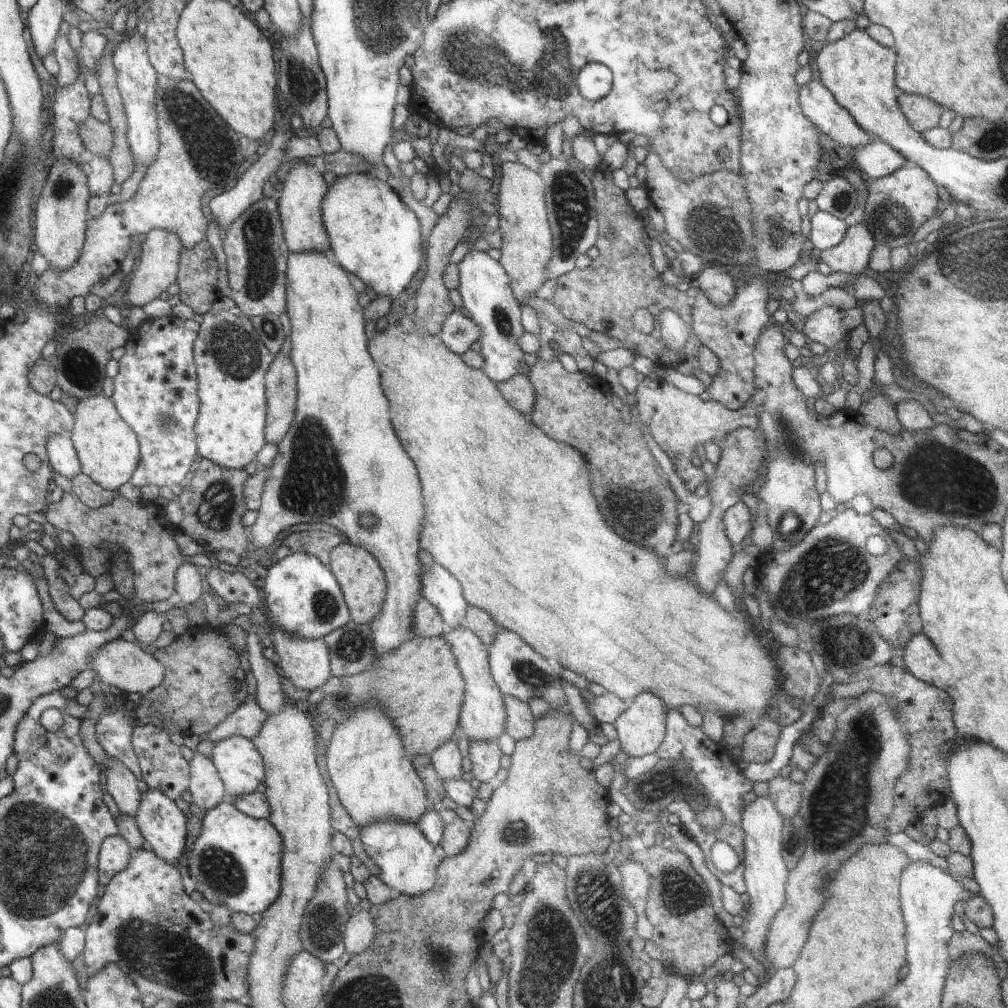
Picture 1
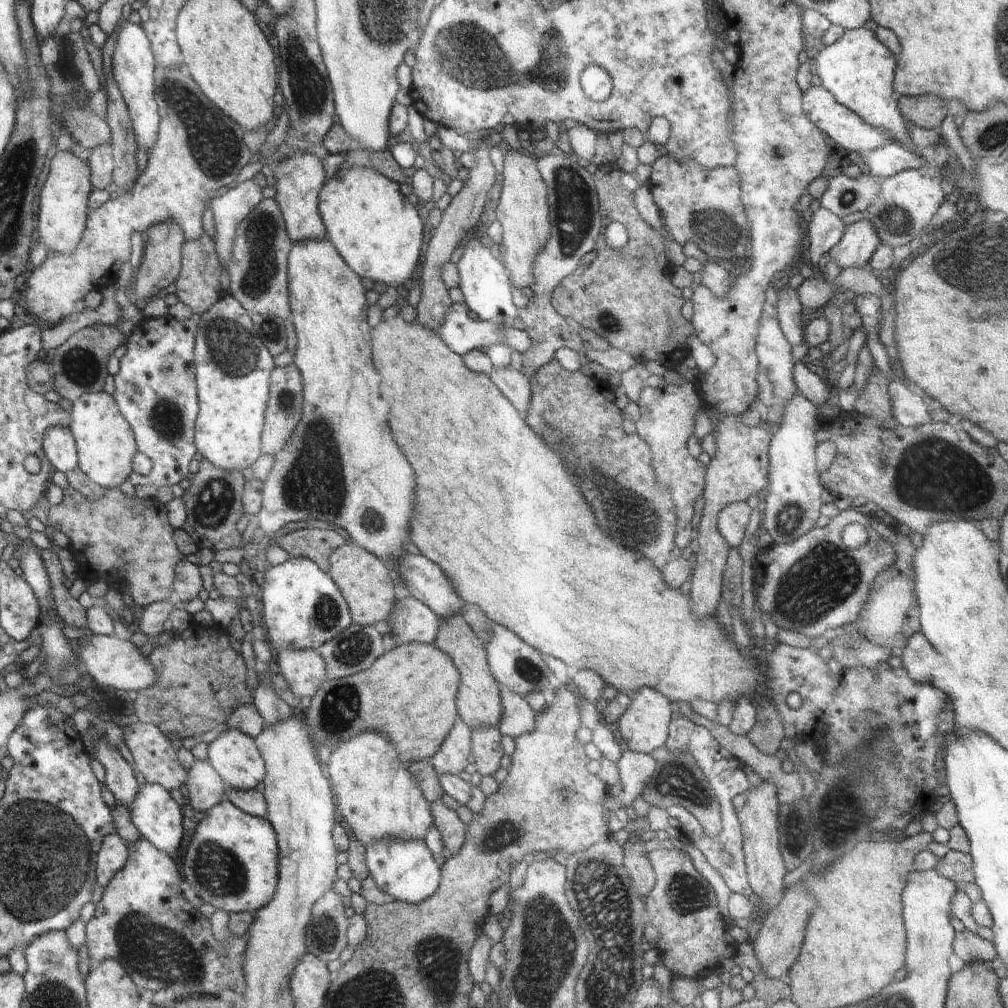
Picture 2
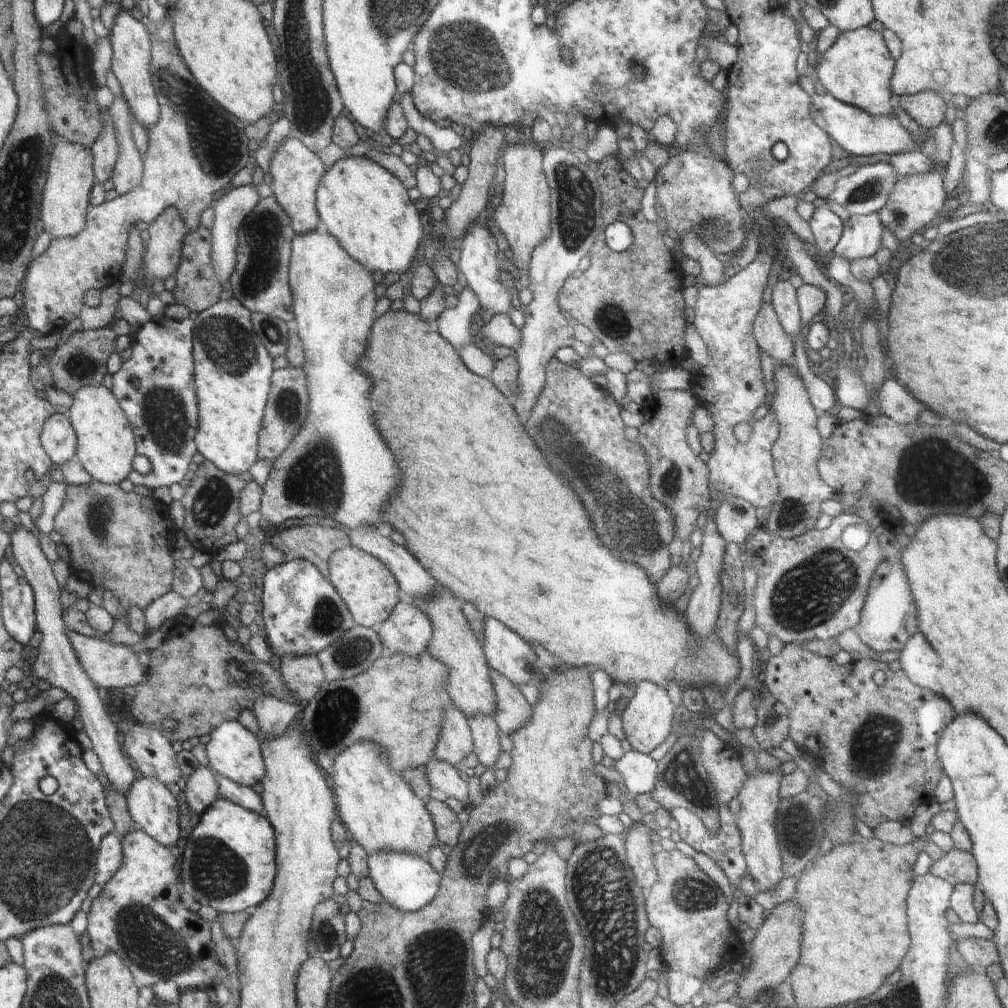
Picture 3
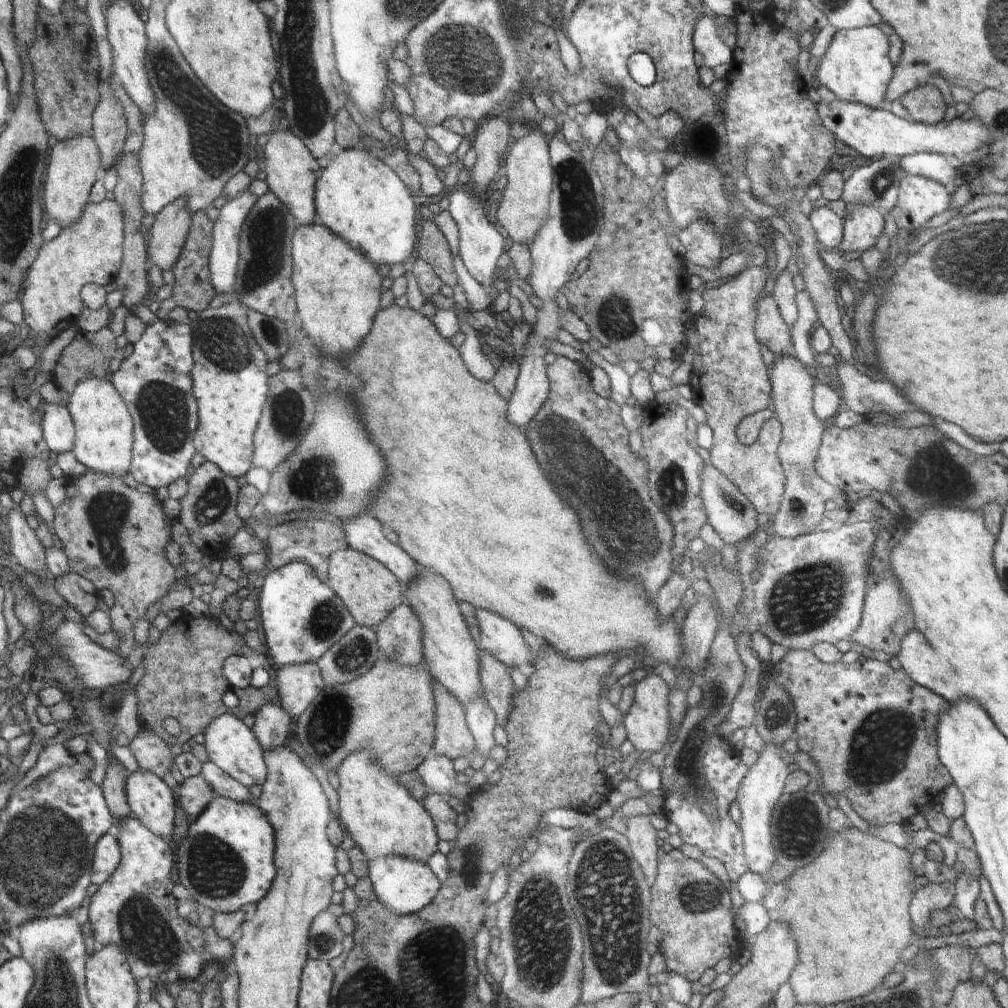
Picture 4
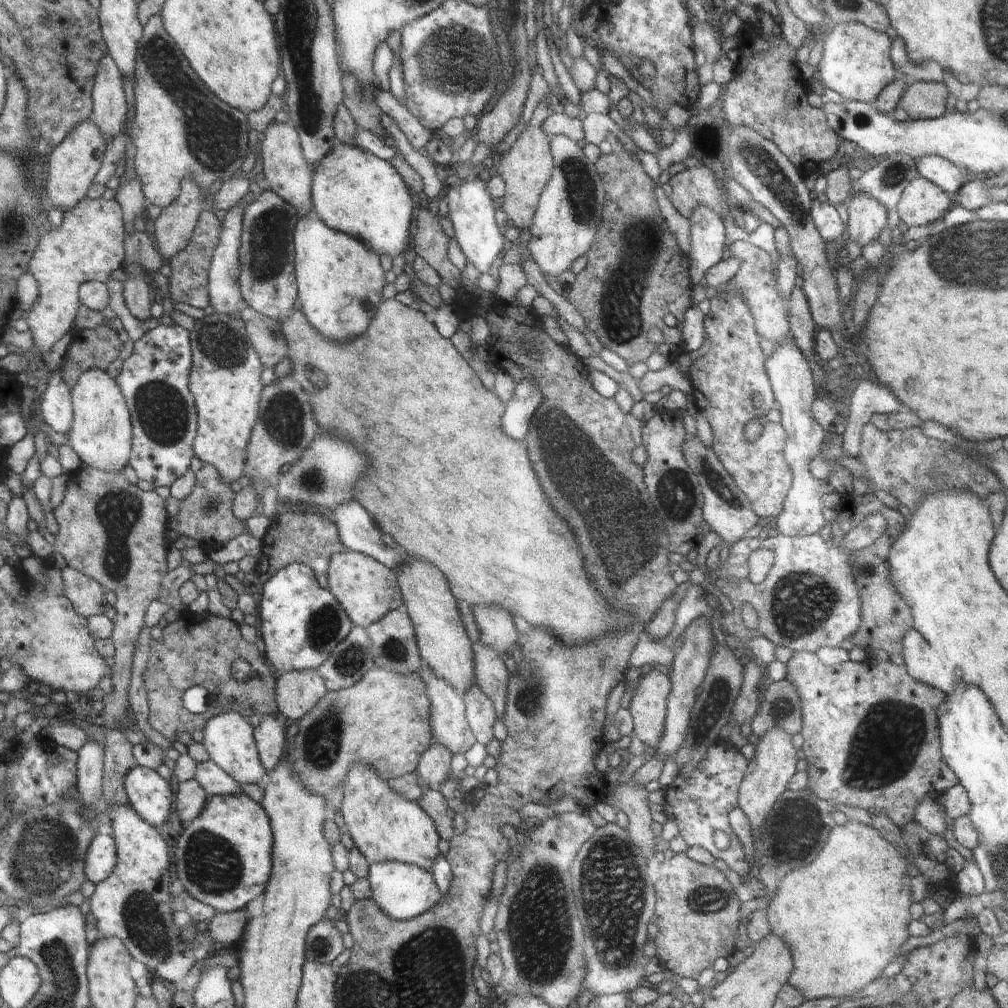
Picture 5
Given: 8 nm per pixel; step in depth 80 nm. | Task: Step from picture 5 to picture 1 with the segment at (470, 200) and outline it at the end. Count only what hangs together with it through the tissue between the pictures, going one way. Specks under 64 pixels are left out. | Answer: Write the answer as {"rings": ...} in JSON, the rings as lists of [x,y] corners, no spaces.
{"rings":[[[473,244],[472,250],[456,264],[459,270],[458,290],[462,297],[462,310],[468,310],[470,320],[480,329],[480,354],[485,358],[482,369],[497,384],[518,373],[523,350],[517,343],[525,330],[520,326],[520,306],[512,296],[511,278],[502,265],[486,252],[486,248]]]}

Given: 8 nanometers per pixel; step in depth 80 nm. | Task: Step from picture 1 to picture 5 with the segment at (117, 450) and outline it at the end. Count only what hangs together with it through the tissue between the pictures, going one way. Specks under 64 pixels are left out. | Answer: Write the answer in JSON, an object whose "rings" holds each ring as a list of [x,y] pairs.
{"rings":[[[91,368],[84,371],[71,388],[73,419],[69,444],[83,463],[103,471],[120,471],[128,465],[131,456],[133,424],[123,391],[115,378],[102,369]]]}

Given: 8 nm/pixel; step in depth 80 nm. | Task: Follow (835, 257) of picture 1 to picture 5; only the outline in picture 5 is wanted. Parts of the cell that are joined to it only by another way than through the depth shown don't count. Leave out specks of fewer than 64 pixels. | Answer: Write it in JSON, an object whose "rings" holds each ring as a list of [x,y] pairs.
{"rings":[[[856,191],[850,196],[846,203],[849,214],[849,234],[850,238],[855,238],[860,243],[861,247],[866,243],[872,242],[878,238],[880,231],[887,226],[887,207],[881,205],[875,198],[872,198],[868,193]]]}

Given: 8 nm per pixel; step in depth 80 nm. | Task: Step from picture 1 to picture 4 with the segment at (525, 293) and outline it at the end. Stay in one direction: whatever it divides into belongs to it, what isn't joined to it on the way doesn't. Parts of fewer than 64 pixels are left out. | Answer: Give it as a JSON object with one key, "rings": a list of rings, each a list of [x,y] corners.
{"rings":[[[538,127],[529,129],[510,146],[503,170],[507,178],[506,187],[502,192],[502,200],[497,211],[497,221],[509,234],[514,243],[528,245],[535,238],[546,219],[548,197],[553,185],[553,166],[548,158],[548,144]]]}

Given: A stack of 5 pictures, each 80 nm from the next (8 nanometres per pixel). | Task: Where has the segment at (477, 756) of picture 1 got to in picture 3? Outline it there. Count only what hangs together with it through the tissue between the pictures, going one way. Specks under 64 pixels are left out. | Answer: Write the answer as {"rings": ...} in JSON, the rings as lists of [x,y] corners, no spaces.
{"rings":[[[476,713],[469,716],[469,727],[473,736],[473,752],[485,768],[492,767],[502,752],[498,740],[499,728],[493,715]]]}

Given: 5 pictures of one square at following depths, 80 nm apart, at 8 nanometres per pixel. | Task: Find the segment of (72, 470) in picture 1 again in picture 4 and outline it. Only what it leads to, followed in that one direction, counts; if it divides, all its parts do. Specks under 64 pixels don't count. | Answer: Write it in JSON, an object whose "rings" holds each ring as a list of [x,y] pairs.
{"rings":[[[47,403],[43,410],[44,440],[54,456],[71,450],[76,426],[68,407],[62,403]]]}

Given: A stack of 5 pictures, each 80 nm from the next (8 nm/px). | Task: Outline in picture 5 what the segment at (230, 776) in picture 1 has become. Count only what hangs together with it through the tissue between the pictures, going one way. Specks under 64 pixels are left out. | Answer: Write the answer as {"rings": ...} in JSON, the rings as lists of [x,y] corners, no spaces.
{"rings":[[[230,711],[217,714],[203,728],[203,745],[210,760],[222,770],[227,771],[239,784],[257,784],[266,778],[266,770],[259,757],[258,743],[255,741],[254,728],[243,715]]]}

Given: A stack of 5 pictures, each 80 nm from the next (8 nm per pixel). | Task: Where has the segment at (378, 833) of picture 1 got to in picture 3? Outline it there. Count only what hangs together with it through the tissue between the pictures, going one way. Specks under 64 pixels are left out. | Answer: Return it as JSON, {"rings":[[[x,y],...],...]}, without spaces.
{"rings":[[[380,851],[367,857],[369,877],[376,890],[397,909],[406,913],[415,913],[435,900],[441,878],[432,865],[418,855],[400,851]]]}

